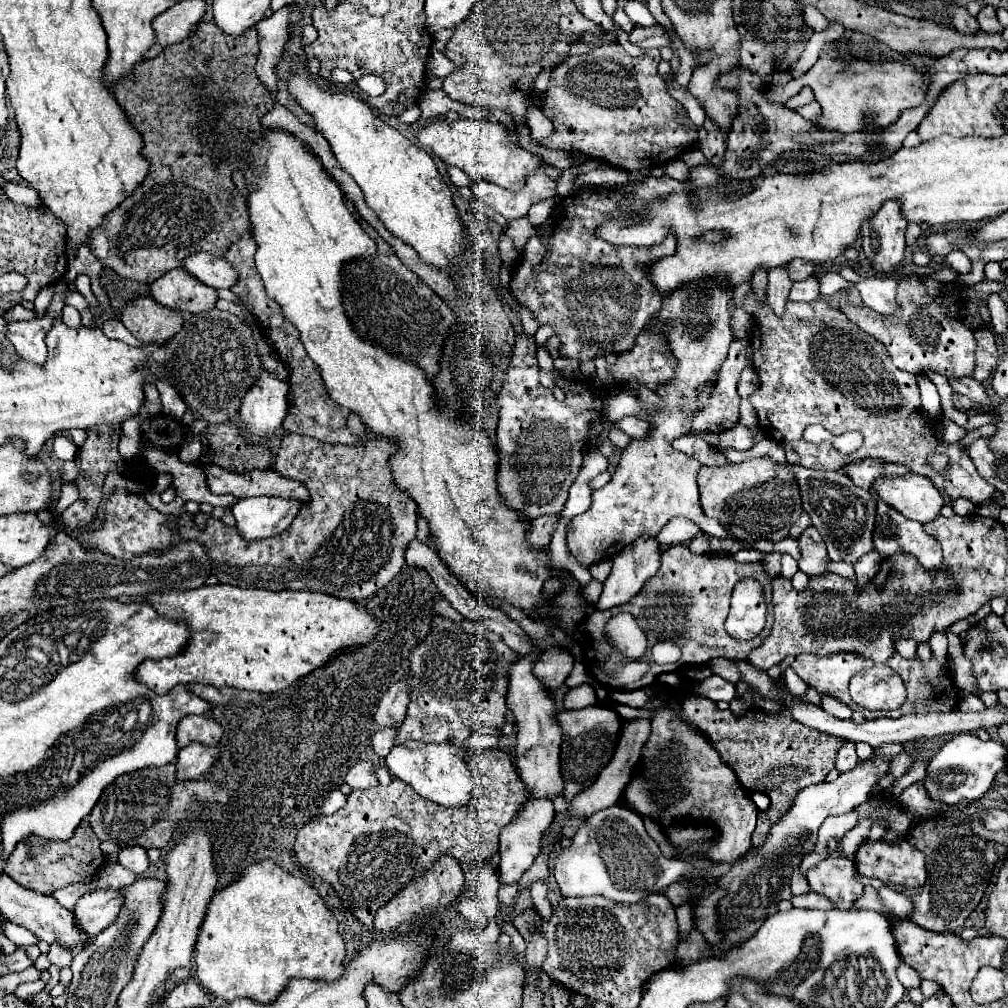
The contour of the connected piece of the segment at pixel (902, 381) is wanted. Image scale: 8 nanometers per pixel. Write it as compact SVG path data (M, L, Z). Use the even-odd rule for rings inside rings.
M754 288L744 296L742 308L750 316L756 330L756 334L750 336L750 346L752 346L752 366L760 376L760 386L748 396L748 400L758 414L760 428L766 428L762 430L762 434L776 442L790 442L794 450L800 454L800 464L804 468L840 470L844 464L850 464L854 460L880 458L886 462L904 464L912 472L928 476L934 482L934 486L952 500L962 496L972 500L974 504L980 504L994 494L994 488L986 480L982 480L980 474L976 472L962 444L940 444L934 436L934 428L930 426L930 422L924 422L920 418L918 410L922 408L922 404L920 404L916 374L894 368L890 354L886 352L886 346L880 344L874 336L860 330L838 308L830 306L826 300L814 300L808 304L796 304L788 300L786 312L778 316L770 308L768 298L766 296L758 298ZM810 424L822 424L834 436L850 430L858 430L864 434L864 444L850 456L840 454L830 442L808 444L806 440L802 440L802 432ZM936 452L946 454L950 458L950 466L944 474L936 474L928 462L928 456Z

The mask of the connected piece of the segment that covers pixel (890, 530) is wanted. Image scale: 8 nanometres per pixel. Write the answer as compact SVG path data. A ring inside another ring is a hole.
M876 500L876 528L874 546L880 556L894 556L898 550L914 554L926 570L942 566L940 544L922 530L922 524L904 518L898 510L882 500Z

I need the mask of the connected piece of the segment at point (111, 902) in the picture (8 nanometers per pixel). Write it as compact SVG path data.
M94 890L84 894L74 908L76 926L82 934L94 938L98 932L102 932L106 926L114 922L114 916L118 916L118 908L122 904L118 890Z

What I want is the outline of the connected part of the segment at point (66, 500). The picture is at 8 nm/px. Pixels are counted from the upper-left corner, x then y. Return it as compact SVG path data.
M75 481L62 482L61 495L56 504L56 512L62 512L78 499L78 487Z

